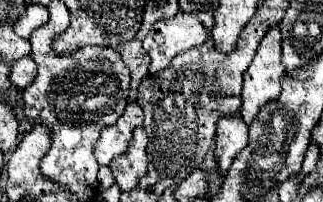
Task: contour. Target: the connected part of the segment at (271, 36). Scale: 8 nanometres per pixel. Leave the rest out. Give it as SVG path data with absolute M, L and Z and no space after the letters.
M271 26L263 36L251 66L243 80L243 106L241 118L249 124L257 116L257 110L281 92L281 78L285 66L281 64L281 32L279 26Z

